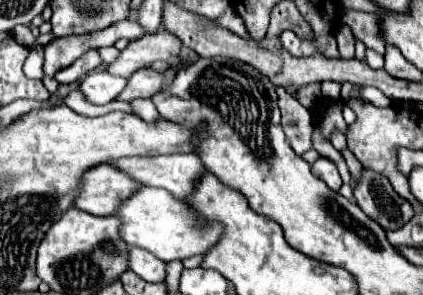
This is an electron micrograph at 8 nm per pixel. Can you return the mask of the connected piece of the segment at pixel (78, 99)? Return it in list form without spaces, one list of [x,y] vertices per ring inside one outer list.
[[[79,89],[71,91],[65,99],[65,105],[71,107],[73,111],[81,113],[81,115],[89,115],[89,117],[97,117],[97,115],[105,115],[105,113],[111,113],[111,111],[125,111],[125,113],[131,113],[131,105],[125,103],[125,101],[111,101],[107,105],[91,105],[89,101],[85,101],[83,93],[79,93]]]

